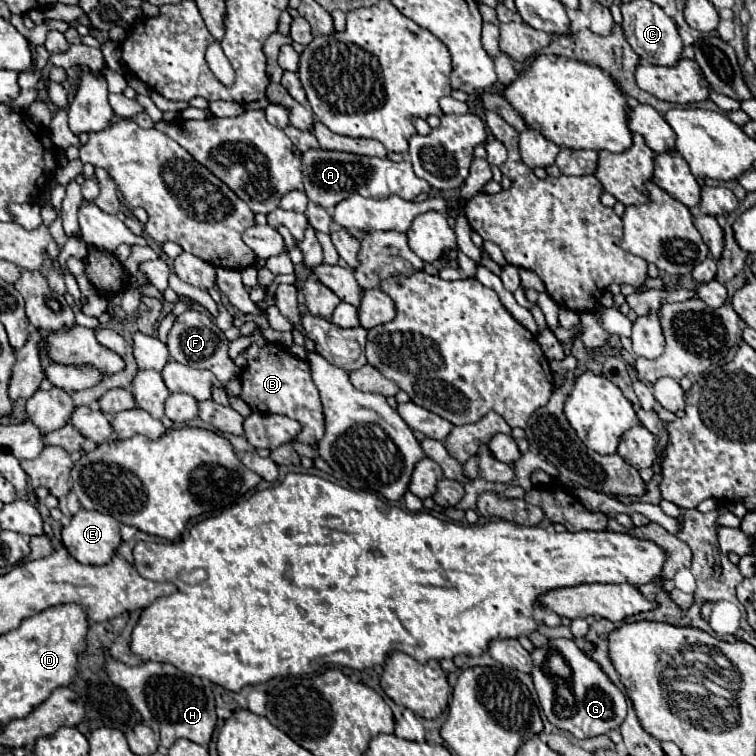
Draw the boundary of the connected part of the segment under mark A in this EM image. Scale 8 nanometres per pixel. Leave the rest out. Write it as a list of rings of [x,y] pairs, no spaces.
[[[307,150],[301,154],[303,162],[303,186],[305,194],[317,206],[329,210],[341,200],[351,194],[361,194],[373,200],[385,200],[393,194],[399,194],[405,200],[413,200],[421,192],[429,192],[429,184],[413,174],[411,164],[405,162],[391,162],[387,158],[377,156],[357,156],[337,150]]]

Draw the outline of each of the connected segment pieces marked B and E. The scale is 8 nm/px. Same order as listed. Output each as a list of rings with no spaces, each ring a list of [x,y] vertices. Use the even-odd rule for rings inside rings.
[[[259,330],[251,334],[251,344],[241,352],[247,360],[247,366],[241,376],[241,394],[239,398],[253,410],[253,412],[275,412],[289,418],[295,418],[301,424],[301,432],[297,434],[297,442],[305,442],[317,446],[323,438],[325,422],[323,422],[323,408],[319,400],[319,390],[315,388],[307,362],[293,356],[287,348],[269,342]]]
[[[79,510],[61,530],[61,540],[67,552],[81,564],[107,564],[121,542],[119,522],[113,516]]]

